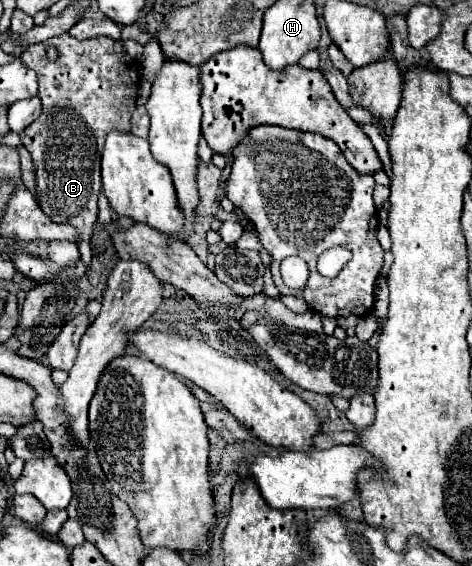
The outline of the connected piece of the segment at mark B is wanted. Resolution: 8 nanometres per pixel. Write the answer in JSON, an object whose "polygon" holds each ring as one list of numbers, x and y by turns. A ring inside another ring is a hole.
{"polygon":[[70,34,56,36,46,40,46,44,32,44,22,52,22,62,28,64,40,78,38,78,38,96,42,100,42,114,40,118,30,124,26,130,20,132,26,150,32,154,34,168,36,168,36,186,40,194,40,208,52,222,58,224,72,224,80,232,80,256,84,264,92,262,92,224,98,218,98,194,102,190,100,182,100,156,106,132,118,128,122,132,130,130,130,116,136,110,136,94,140,86,138,76,138,62,132,60,120,40,110,40,104,36,90,38,90,40,76,40],[54,46,58,50,58,58,50,60,46,50]]}

